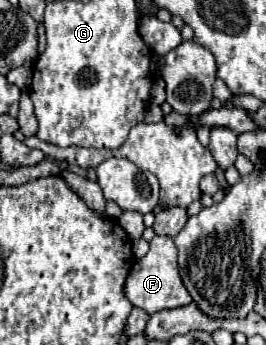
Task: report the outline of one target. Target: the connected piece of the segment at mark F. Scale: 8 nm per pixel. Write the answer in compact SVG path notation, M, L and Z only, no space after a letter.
M155 236L151 240L151 248L149 252L137 260L125 280L125 298L145 310L147 314L155 314L161 310L171 310L171 308L181 308L193 302L191 294L187 292L187 288L183 286L181 278L179 278L179 270L177 270L177 248L173 244L173 238L169 236Z

